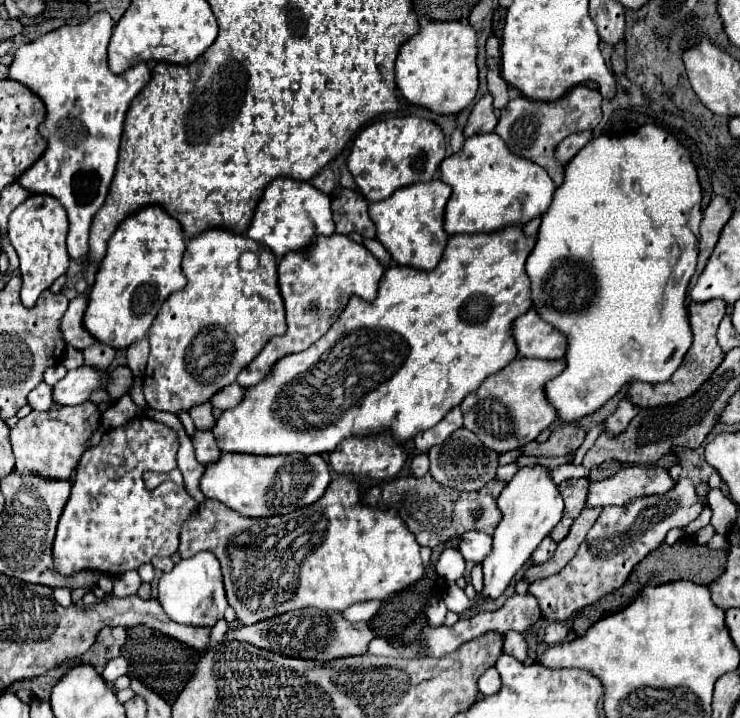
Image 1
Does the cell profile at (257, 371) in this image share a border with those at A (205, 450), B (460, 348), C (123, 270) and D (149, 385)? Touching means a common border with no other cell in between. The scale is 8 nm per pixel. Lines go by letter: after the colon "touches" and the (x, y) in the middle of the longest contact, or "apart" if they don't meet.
A: apart
B: touches (326, 332)
C: apart
D: touches (285, 321)

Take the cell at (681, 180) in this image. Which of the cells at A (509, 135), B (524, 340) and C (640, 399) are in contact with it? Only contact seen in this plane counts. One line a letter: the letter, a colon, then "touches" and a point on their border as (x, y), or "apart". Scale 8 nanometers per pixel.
A: touches (563, 177)
B: touches (554, 327)
C: touches (683, 357)

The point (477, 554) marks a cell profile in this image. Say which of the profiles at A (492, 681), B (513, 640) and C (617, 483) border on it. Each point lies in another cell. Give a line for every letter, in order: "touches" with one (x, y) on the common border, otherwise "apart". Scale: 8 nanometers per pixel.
A: apart
B: apart
C: apart

